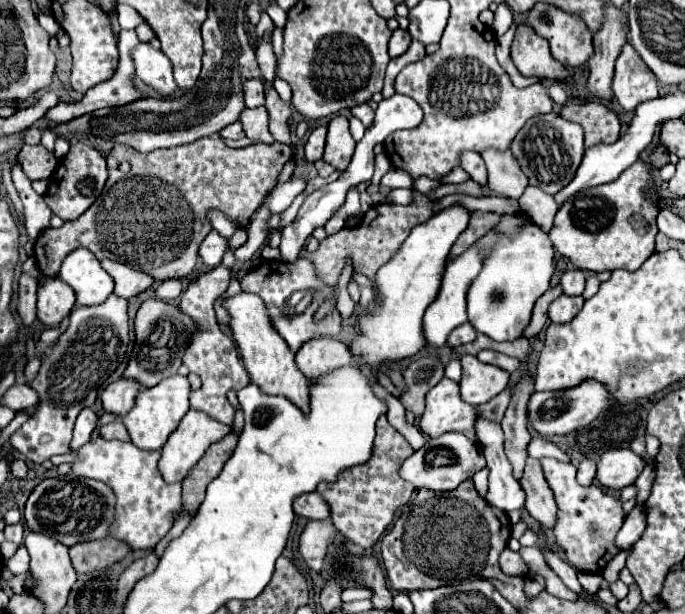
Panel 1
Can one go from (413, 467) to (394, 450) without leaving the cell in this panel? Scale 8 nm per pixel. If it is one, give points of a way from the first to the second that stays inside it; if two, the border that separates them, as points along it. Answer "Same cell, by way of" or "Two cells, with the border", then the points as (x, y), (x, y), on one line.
Two cells, with the border (414, 451), (413, 455), (411, 455), (401, 465), (399, 473), (400, 476), (403, 479), (405, 479), (405, 481), (412, 483), (416, 487), (417, 491)

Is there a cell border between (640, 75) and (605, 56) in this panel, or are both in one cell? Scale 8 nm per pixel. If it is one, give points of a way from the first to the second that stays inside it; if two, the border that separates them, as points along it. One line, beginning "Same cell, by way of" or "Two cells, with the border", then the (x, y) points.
Two cells, with the border (613, 101), (612, 82), (614, 77), (614, 66), (616, 60), (619, 58), (619, 55), (621, 54), (623, 45), (626, 45), (628, 42)

